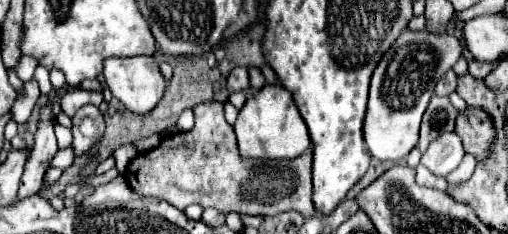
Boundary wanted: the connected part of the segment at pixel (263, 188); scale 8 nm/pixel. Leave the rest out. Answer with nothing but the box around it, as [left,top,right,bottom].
[124,102,314,218]

